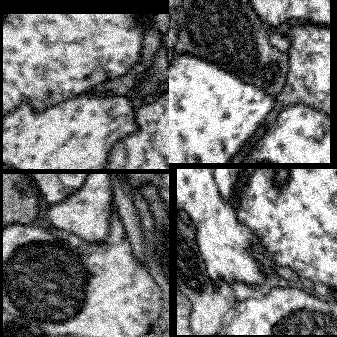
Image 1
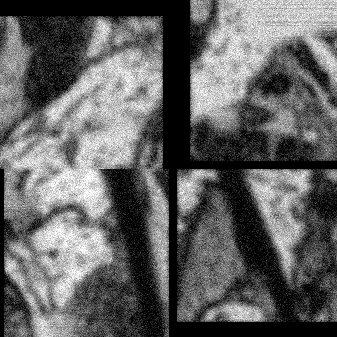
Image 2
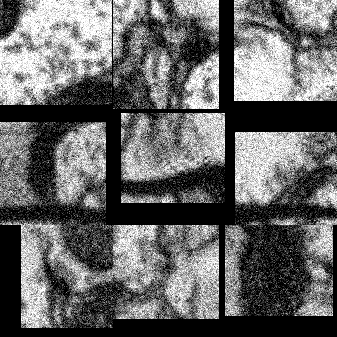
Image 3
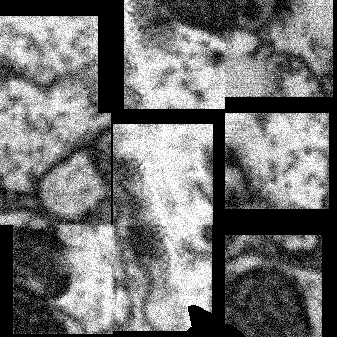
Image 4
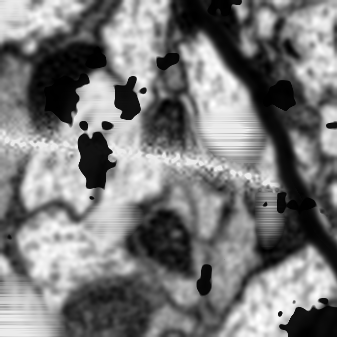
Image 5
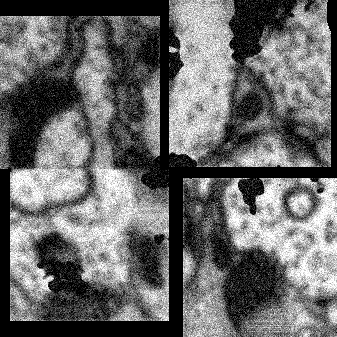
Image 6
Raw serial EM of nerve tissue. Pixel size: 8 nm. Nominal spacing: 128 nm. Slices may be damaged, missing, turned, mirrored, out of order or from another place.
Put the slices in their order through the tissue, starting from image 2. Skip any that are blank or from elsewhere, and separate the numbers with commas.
2, 5, 6, 3, 1, 4

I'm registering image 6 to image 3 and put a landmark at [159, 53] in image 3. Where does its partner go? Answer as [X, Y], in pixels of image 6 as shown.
[116, 48]

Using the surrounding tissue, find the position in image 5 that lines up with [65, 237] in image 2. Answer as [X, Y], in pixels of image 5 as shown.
[50, 239]

